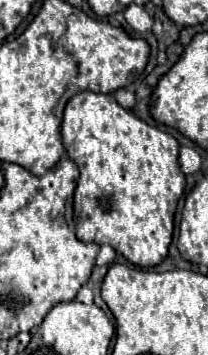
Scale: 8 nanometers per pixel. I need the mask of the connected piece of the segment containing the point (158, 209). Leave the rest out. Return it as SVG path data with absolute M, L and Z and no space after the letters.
M89 90L75 94L67 102L61 136L69 158L81 172L73 204L77 238L99 246L109 244L117 254L123 254L135 266L151 268L161 264L169 252L177 202L185 192L185 174L179 166L179 142L171 134L149 126L131 110L119 106L111 94L97 94Z

